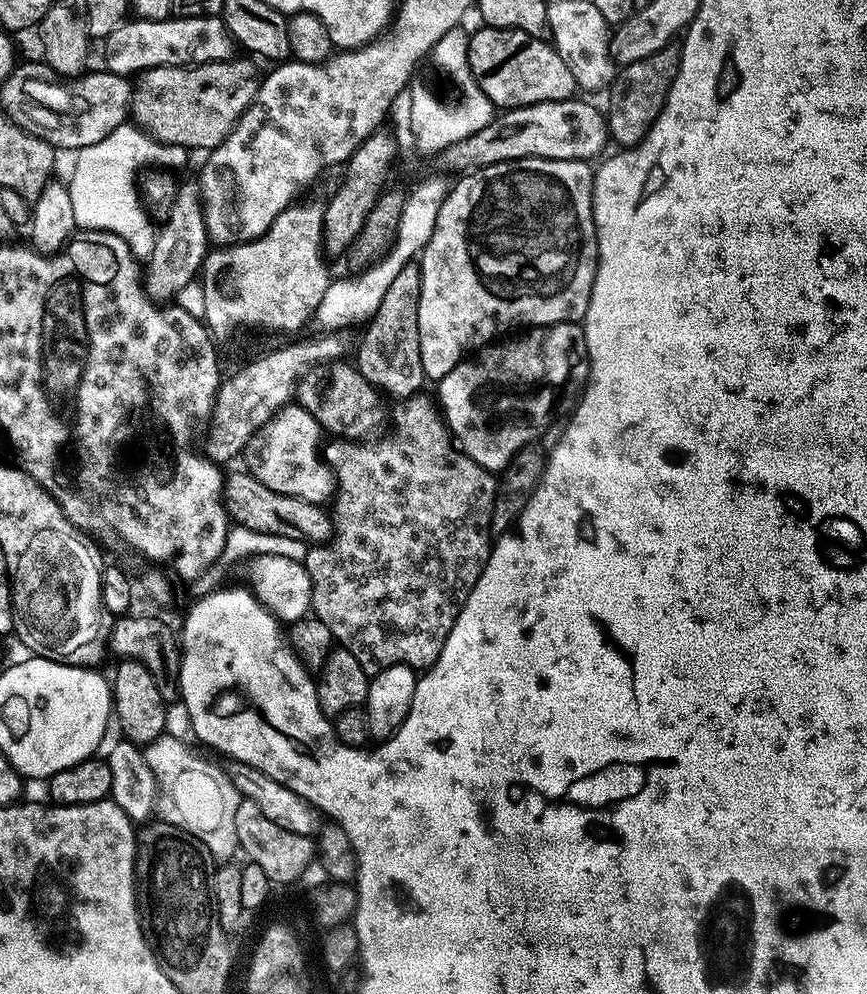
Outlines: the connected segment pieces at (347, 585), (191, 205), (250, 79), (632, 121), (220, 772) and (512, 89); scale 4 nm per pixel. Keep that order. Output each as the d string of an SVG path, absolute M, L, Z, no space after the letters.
M415 394L413 396L406 396L395 401L396 404L392 408L392 429L385 434L380 440L380 448L367 448L364 442L357 442L354 440L346 440L343 438L329 439L329 444L325 443L322 448L322 459L327 464L329 471L335 480L334 499L331 501L332 512L330 508L330 539L319 546L312 546L307 549L303 558L304 569L308 572L308 577L312 583L312 607L310 609L311 615L315 619L326 622L326 630L332 632L333 641L339 647L350 650L350 654L354 654L354 658L358 658L358 666L362 666L362 670L369 674L375 674L386 670L395 664L409 664L411 668L417 670L427 670L431 668L433 662L438 658L438 654L442 654L442 646L446 642L446 638L450 634L450 630L454 626L454 622L458 618L458 614L462 610L462 606L466 602L466 598L470 594L470 590L474 590L474 586L478 582L478 578L482 574L482 570L486 566L489 554L492 553L492 546L494 543L494 533L492 531L492 511L494 510L494 502L496 501L496 494L498 491L498 480L493 473L488 472L482 466L478 466L478 462L474 462L470 457L454 447L452 433L449 432L447 424L444 423L443 415L435 403L432 404L427 400L424 394Z
M197 181L186 183L174 198L168 219L157 229L154 250L148 257L152 268L153 301L164 302L172 294L181 293L182 289L203 267L204 257L208 253L208 239L204 224L203 205L200 203L200 185Z
M233 58L209 64L148 68L135 77L130 116L135 127L159 144L173 144L189 150L217 148L256 96L258 75L253 61Z
M673 42L662 50L642 58L638 62L630 62L623 65L617 71L616 79L607 89L608 108L606 107L606 119L608 122L608 135L611 143L621 149L632 148L640 144L642 138L654 126L666 98L670 94L670 86L678 74L680 65L680 44Z
M171 734L143 745L142 751L156 779L155 815L201 840L213 861L231 861L240 846L238 830L234 830L234 814L238 814L242 797L227 771L196 756L194 749L187 748Z
M528 38L525 41L513 56L506 57L497 68L488 68L484 73L479 73L480 88L489 102L497 109L507 110L538 102L573 99L578 92L574 74L570 74L570 66L562 62L555 47L547 39Z

